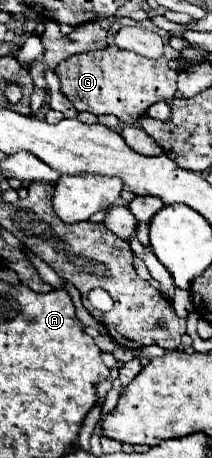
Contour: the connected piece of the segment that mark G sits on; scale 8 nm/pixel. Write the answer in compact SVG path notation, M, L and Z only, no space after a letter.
M119 20L109 28L109 46L97 52L85 52L85 54L75 54L63 62L59 62L57 66L57 76L61 80L59 90L73 102L73 106L81 112L87 110L95 116L99 114L113 114L119 118L119 122L123 124L135 124L141 116L145 116L147 108L151 104L155 104L157 100L171 100L177 92L177 72L171 70L167 66L169 60L177 60L179 52L173 50L169 46L169 32L159 30L153 26L151 20L143 20L143 22L135 22L131 20L131 26L143 26L149 30L157 30L157 34L161 34L163 44L165 44L165 52L159 60L149 60L145 56L139 56L135 52L129 50L121 50L117 48L117 44L113 42L113 36L117 30L121 30Z

